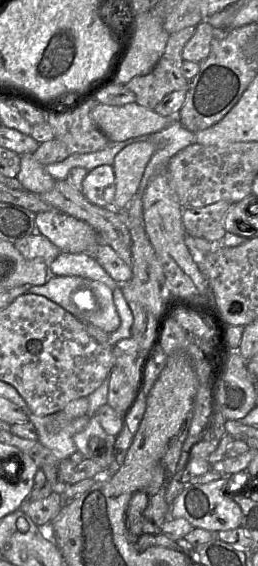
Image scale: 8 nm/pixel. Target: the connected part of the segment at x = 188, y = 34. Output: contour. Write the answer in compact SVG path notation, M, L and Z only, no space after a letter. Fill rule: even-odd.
M188 26L170 34L164 53L154 69L143 76L136 76L124 86L136 95L136 103L154 110L168 94L189 89L190 81L182 72L182 51L192 38L196 26Z

